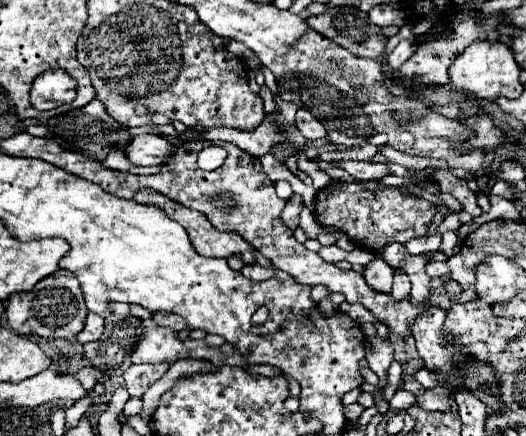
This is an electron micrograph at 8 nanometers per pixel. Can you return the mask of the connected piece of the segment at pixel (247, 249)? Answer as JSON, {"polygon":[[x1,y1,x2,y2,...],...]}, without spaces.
{"polygon":[[139,189,133,199,135,199,137,203,151,203,151,205,161,207,161,209,167,213,169,219,173,219,173,221,177,221,179,225,183,225,185,231,189,233,191,243,193,243,193,247,197,249,199,255,223,257,223,259,227,259,227,257,231,257,231,255,239,255,245,263,253,263,253,261,255,261,251,245,247,245,247,241,243,241,243,237,239,237,239,233,217,231,217,229,207,221,207,217,203,217,203,213,195,213,195,211,191,211,191,209,187,209,187,207,183,207,183,205,179,205,179,203,175,203,175,201,171,201,171,199,167,199,167,197,163,197,161,193,157,193,157,191,153,191,153,189]]}

